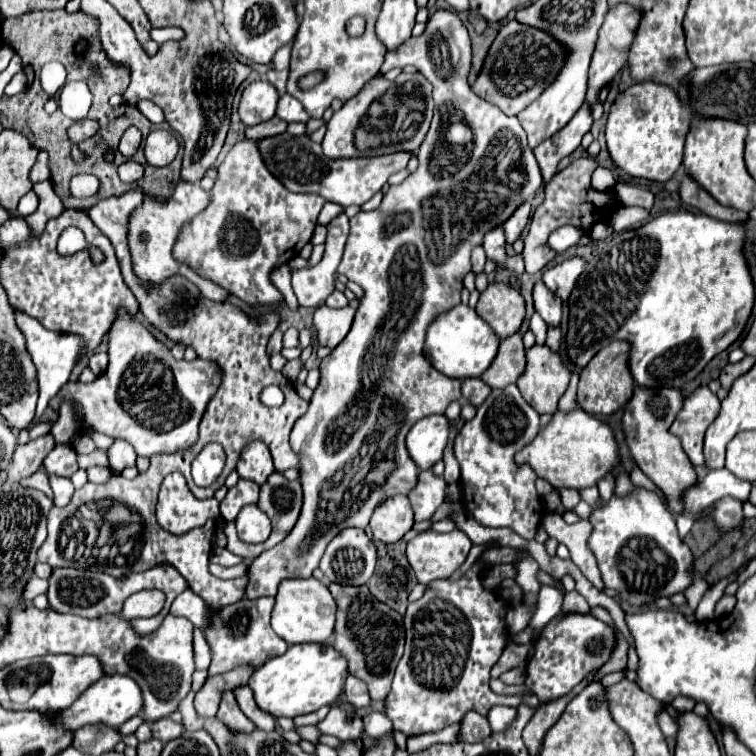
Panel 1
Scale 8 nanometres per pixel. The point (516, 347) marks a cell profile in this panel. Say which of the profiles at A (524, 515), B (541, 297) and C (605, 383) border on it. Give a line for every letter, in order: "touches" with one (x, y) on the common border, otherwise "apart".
A: touches (503, 388)
B: apart
C: apart

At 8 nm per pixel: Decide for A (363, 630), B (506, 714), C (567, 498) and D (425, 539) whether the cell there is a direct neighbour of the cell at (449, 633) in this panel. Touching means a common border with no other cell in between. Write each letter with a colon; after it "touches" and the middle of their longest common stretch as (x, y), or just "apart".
A: touches (399, 659)
B: touches (501, 704)
C: apart
D: touches (437, 579)

